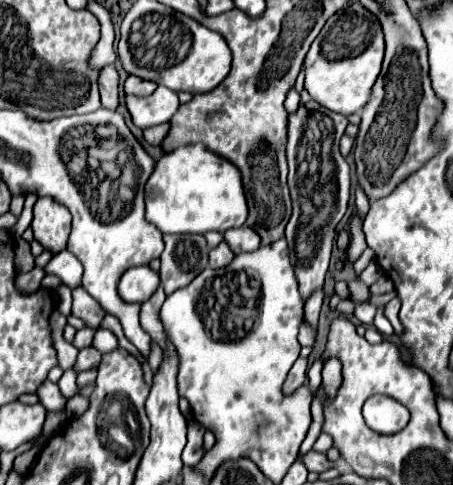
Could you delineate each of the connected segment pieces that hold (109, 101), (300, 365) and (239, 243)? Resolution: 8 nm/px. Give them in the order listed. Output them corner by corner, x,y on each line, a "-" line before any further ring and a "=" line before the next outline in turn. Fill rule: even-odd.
114,65
102,67
100,73
100,97
102,105
108,109
116,109
120,105
120,85
118,85
118,71
=
298,357
296,363
292,365
290,373
288,373
288,379
286,379
282,391
284,393
294,393
296,389
300,389
306,383
306,379
308,379
306,377
306,369
308,369
308,361
304,357
=
242,225
238,229
228,229
224,233
224,239
236,255
244,251
256,251
260,247
260,235
256,235
256,231
252,231
248,225

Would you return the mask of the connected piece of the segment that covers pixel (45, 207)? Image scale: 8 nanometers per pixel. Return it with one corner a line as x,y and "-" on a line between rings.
38,199
34,205
34,239
38,239
44,249
50,249
54,253
66,249
68,235
70,235
70,221
68,209
54,199

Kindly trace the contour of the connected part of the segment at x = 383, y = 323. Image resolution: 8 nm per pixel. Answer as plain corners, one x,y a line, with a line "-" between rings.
382,307
378,309
378,313
376,313
376,319
374,319
374,327
384,335
384,337
390,337
390,335
394,335
394,327
390,325
390,321
386,317
384,317
384,313
382,313

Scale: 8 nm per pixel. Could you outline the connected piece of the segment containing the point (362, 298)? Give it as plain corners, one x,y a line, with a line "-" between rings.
360,277
348,281
348,293
350,293
350,301
356,301
356,303
368,303
370,301
370,287
364,285
360,281

